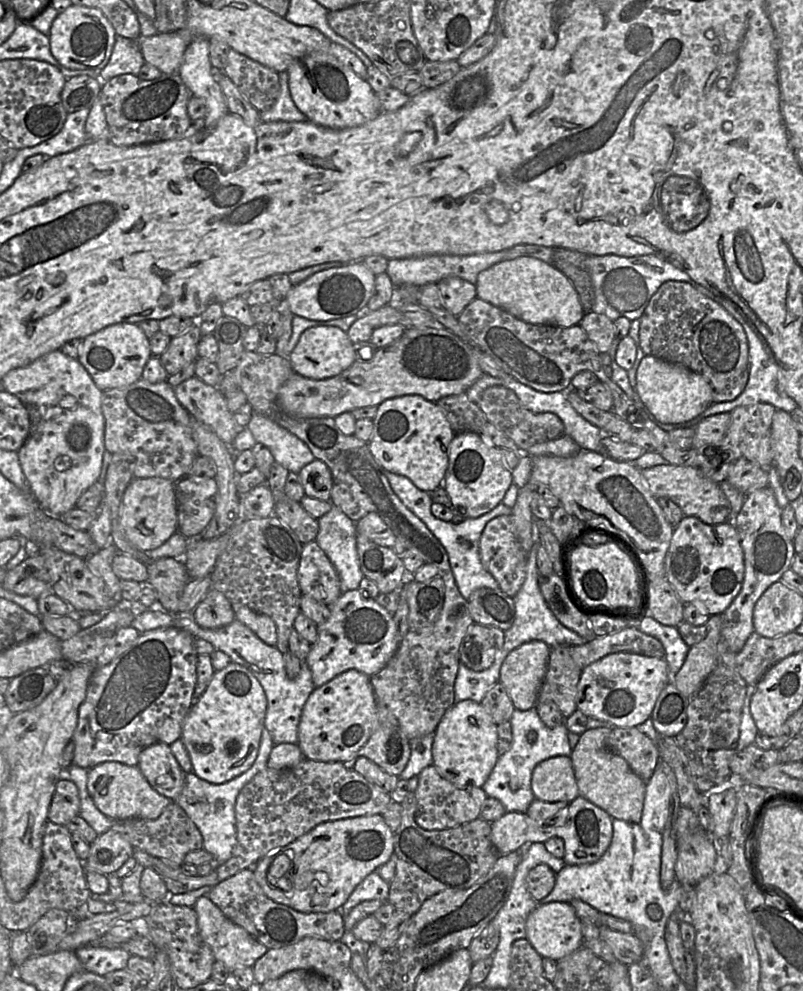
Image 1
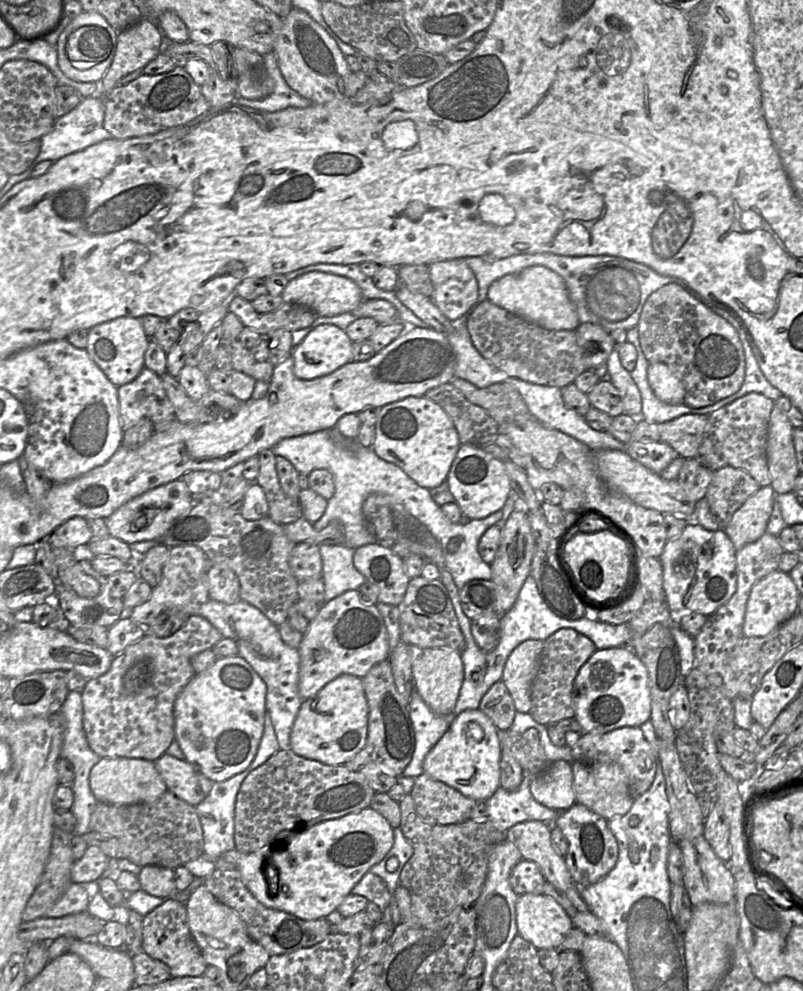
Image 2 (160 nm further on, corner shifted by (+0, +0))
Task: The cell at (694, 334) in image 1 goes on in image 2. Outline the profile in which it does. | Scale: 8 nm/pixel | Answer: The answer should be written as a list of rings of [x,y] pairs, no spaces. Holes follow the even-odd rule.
[[[679,284],[664,285],[648,297],[637,328],[649,363],[665,363],[683,383],[685,405],[702,408],[736,393],[742,386],[745,354],[737,330]]]

